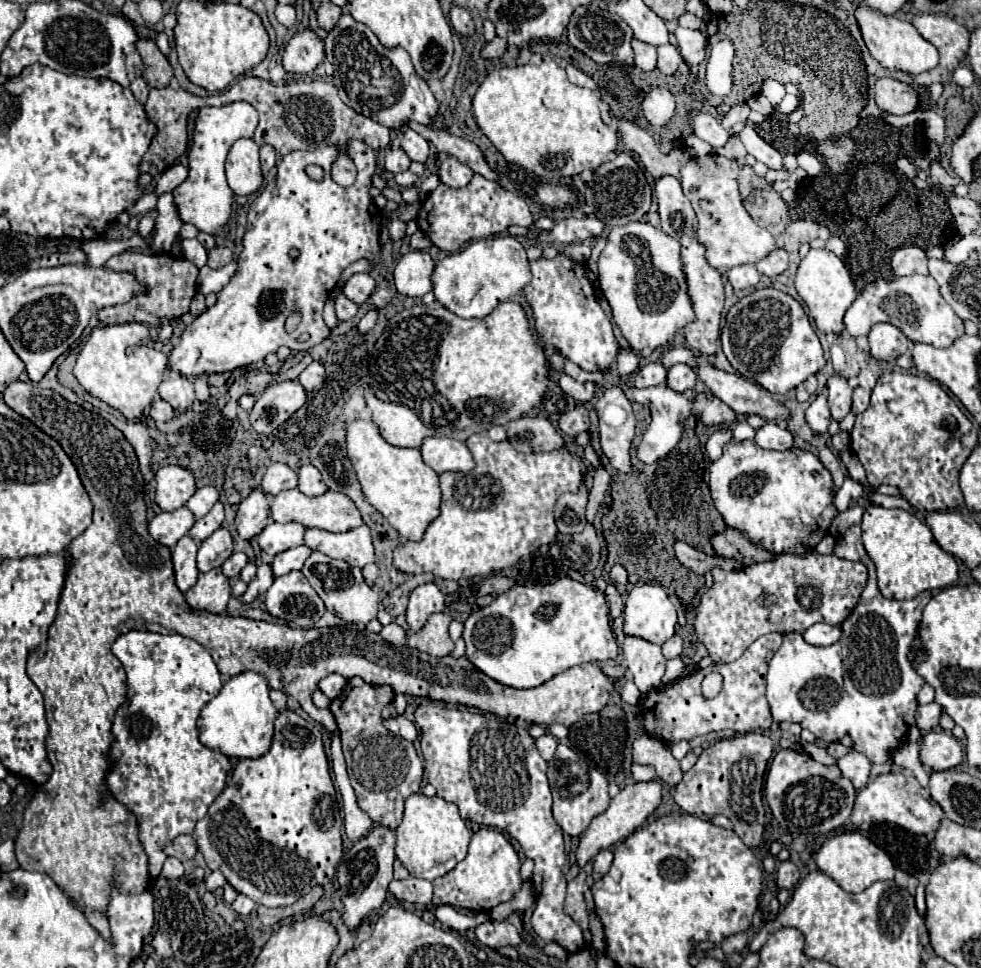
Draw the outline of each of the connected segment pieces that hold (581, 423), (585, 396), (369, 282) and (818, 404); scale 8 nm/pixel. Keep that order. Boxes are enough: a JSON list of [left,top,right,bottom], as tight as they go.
[[559,405,589,437],[559,375,595,403],[343,273,375,305],[807,395,831,433]]

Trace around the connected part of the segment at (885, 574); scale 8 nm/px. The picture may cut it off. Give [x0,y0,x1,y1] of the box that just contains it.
[861,505,957,599]

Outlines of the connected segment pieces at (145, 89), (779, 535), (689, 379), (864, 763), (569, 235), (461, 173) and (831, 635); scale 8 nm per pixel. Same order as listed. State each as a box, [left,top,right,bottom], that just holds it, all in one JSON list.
[[131,77,149,103],[711,441,837,553],[667,365,697,393],[837,749,871,789],[539,215,605,245],[437,157,473,189],[803,623,841,647]]

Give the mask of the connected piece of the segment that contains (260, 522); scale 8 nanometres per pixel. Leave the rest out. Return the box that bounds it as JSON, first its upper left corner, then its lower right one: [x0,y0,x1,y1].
[235,489,269,541]

